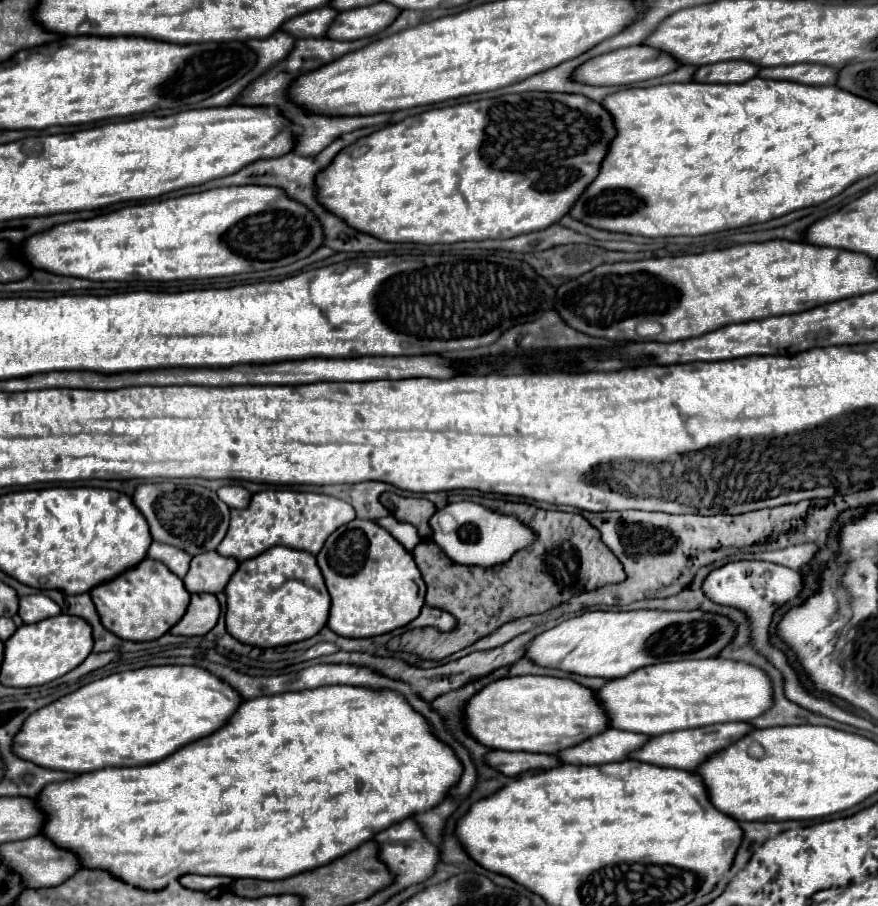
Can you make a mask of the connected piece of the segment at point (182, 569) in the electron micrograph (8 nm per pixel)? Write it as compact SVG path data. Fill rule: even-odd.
M152 542L148 548L148 558L156 558L164 562L180 578L184 578L184 574L188 572L190 560L192 560L192 556L188 556L184 550L176 546L168 546L164 542Z

